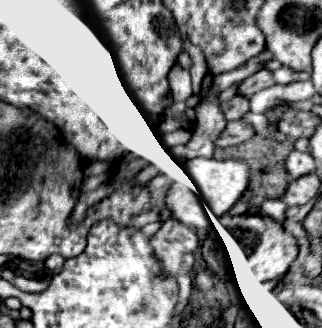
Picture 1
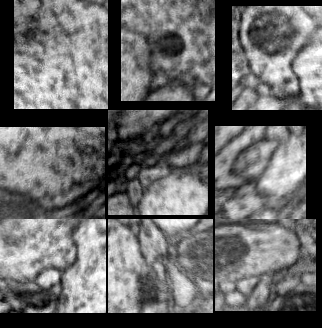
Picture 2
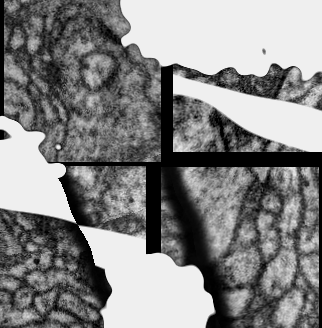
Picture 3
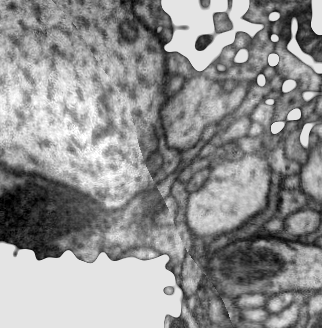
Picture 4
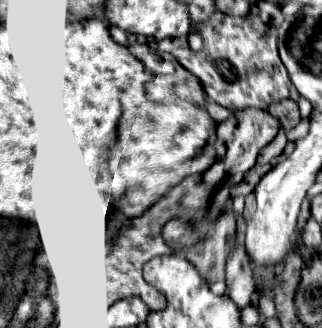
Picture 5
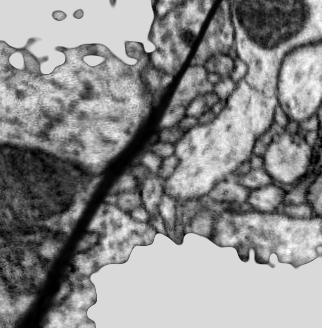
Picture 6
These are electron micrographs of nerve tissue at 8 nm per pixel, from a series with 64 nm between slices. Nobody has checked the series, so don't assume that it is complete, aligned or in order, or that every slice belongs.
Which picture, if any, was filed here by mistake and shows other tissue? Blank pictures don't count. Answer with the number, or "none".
3

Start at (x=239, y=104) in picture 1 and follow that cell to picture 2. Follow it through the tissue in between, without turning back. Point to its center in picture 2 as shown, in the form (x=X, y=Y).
(x=201, y=129)

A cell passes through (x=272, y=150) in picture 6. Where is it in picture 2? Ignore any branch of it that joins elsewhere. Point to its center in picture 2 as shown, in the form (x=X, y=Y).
(x=293, y=160)

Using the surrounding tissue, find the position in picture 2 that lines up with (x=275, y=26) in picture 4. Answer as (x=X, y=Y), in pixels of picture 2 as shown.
(x=244, y=35)

